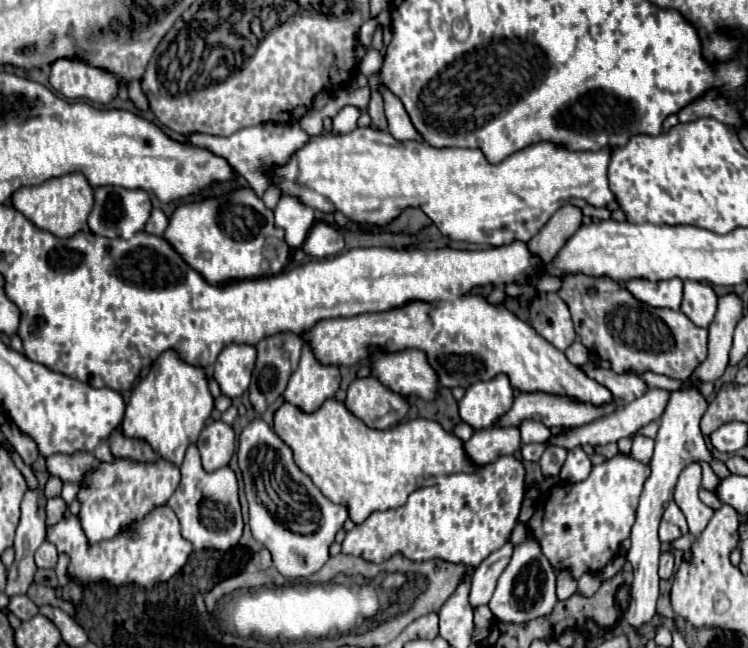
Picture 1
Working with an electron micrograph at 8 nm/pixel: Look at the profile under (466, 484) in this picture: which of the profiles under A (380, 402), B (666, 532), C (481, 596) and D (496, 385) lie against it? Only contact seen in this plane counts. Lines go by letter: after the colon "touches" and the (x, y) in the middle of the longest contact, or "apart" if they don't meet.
A: apart
B: apart
C: touches (491, 553)
D: apart

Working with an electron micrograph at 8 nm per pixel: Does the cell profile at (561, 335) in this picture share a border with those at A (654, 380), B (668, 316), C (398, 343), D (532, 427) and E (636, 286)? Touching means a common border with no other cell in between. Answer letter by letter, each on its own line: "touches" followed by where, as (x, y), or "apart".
A: apart
B: touches (570, 313)
C: touches (545, 339)
D: apart
E: apart

